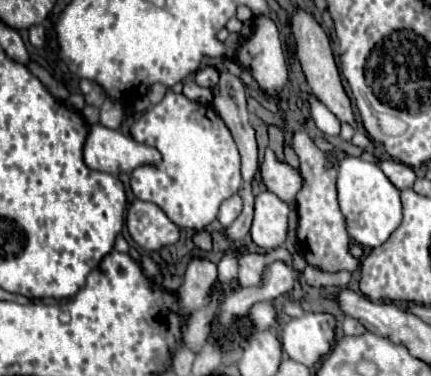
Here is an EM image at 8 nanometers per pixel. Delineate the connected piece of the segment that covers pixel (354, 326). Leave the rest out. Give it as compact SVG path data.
M346 317L346 319L342 321L342 329L344 329L346 335L360 335L360 333L366 333L364 325L360 325L360 321L356 321L356 319L352 319L352 317Z

